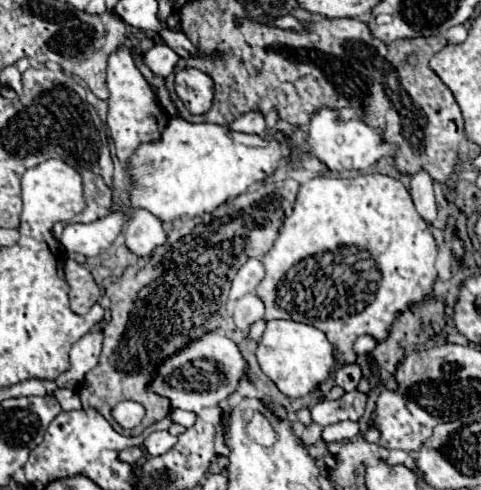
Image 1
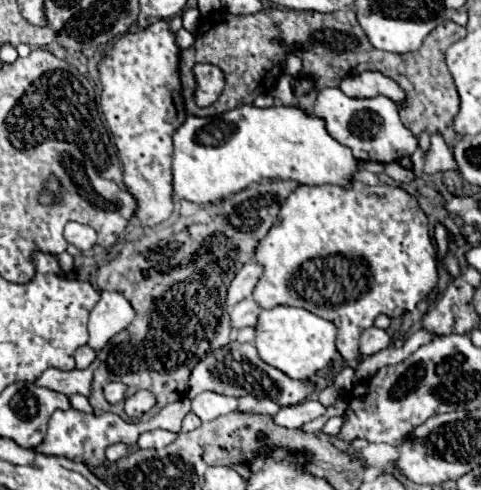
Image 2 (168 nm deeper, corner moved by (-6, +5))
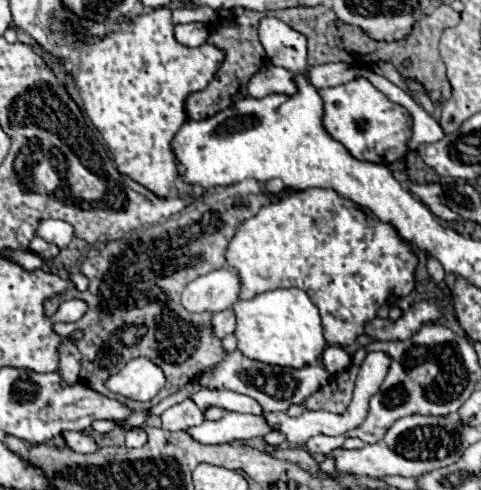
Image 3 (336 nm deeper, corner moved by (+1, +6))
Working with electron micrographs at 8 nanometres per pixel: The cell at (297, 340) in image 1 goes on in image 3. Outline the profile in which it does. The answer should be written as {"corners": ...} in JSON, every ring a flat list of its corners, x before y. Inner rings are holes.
{"corners":[[274,289,260,293,252,301,238,301,234,305,234,313,238,319,234,333,238,339,238,349,248,359,302,369,306,365,314,365,326,349,320,313,310,297,300,289]]}

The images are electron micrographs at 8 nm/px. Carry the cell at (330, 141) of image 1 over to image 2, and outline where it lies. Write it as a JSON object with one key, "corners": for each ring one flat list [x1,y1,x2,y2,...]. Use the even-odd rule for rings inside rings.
{"corners":[[337,86,321,88,315,100,315,114,327,124,327,132,353,150,353,156,363,162,397,162,417,150,417,138,407,130,399,118,399,106,387,96,349,98]]}

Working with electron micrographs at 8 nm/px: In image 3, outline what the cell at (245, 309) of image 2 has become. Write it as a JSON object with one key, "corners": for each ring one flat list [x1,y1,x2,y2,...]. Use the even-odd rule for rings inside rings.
{"corners":[[226,309,226,311,214,313,212,325,214,325,214,335,220,337,220,339,224,339,226,335,234,333,234,329,236,329,236,315,234,315,234,311]]}

